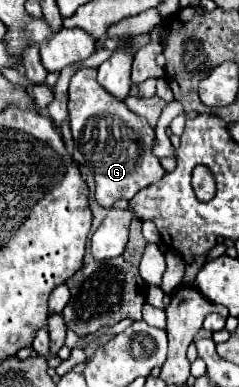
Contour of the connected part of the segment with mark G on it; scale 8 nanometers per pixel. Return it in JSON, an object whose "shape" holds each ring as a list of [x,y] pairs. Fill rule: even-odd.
{"shape":[[[79,69],[73,75],[69,83],[69,119],[75,147],[81,149],[85,163],[95,175],[95,197],[99,205],[113,207],[119,199],[129,201],[137,191],[165,175],[159,157],[153,155],[155,129],[147,119],[135,115],[121,99],[113,97],[97,83],[97,69]]]}

